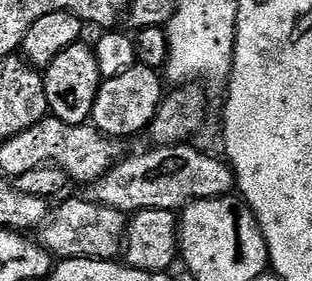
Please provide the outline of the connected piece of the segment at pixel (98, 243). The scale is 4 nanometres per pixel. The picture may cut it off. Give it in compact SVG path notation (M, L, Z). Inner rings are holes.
M91 199L66 201L59 209L57 206L48 224L41 230L40 244L58 259L112 261L123 252L127 228L127 214L120 210Z

